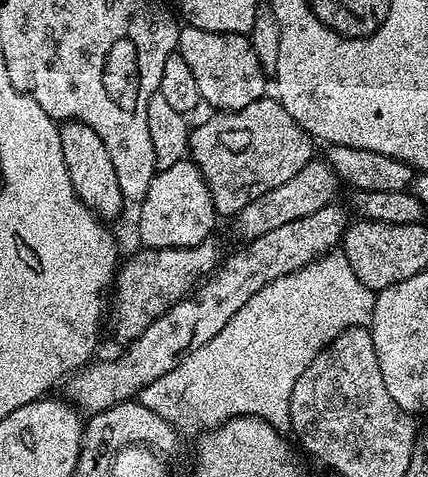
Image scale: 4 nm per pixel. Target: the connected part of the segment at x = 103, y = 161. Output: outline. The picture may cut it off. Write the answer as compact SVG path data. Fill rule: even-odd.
M70 121L59 126L62 143L62 159L66 159L66 167L70 175L70 183L82 199L82 203L91 213L112 223L112 220L126 208L122 195L122 187L118 183L118 175L114 175L114 163L110 163L110 155L106 151L106 143L98 139L98 131L86 127L81 121Z

